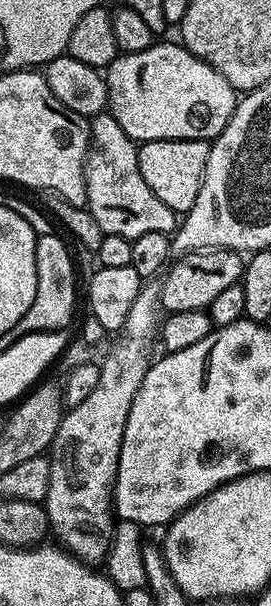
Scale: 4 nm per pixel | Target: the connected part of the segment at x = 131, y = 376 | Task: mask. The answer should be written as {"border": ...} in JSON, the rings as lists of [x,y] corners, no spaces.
{"border":[[[159,278],[149,279],[141,286],[138,297],[134,297],[134,306],[126,316],[126,325],[119,336],[120,344],[108,351],[105,359],[99,360],[98,386],[86,396],[82,405],[67,408],[64,420],[58,425],[58,433],[50,448],[50,489],[44,498],[45,511],[48,512],[48,525],[51,534],[57,535],[59,542],[71,551],[77,559],[83,559],[89,565],[99,564],[99,559],[108,551],[112,543],[112,488],[116,485],[116,474],[122,453],[122,437],[126,433],[126,421],[130,417],[130,405],[134,405],[134,393],[142,385],[149,367],[154,362],[152,343],[157,342],[162,322],[162,282]]]}

